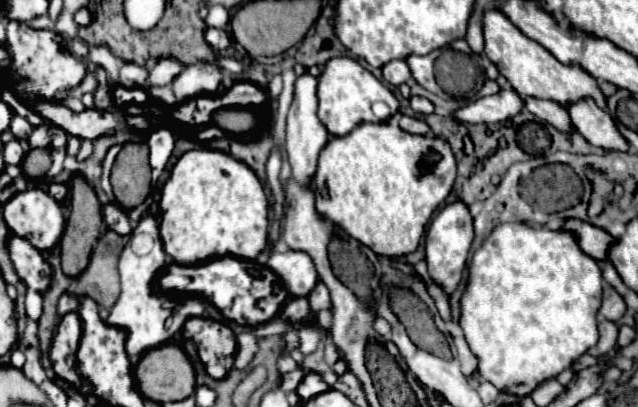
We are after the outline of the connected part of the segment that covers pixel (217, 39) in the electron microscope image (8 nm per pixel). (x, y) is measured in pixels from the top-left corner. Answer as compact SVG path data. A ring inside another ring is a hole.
M208 27L206 29L206 41L210 43L210 47L214 51L220 51L220 49L226 49L230 45L230 35L226 29L214 29L214 27Z

